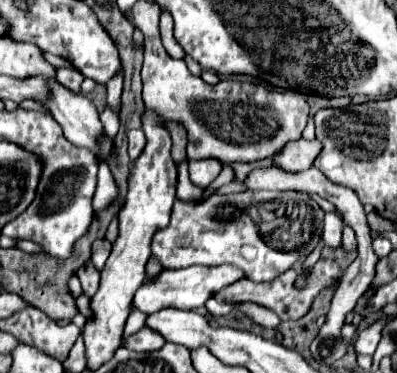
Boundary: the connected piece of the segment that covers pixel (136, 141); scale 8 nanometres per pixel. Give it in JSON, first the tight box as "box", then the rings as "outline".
{"box":[127,130,145,160],"outline":[[[129,130],[127,132],[127,140],[129,140],[129,148],[127,148],[129,158],[137,160],[137,156],[141,154],[141,150],[145,146],[145,136],[143,136],[141,130]]]}

